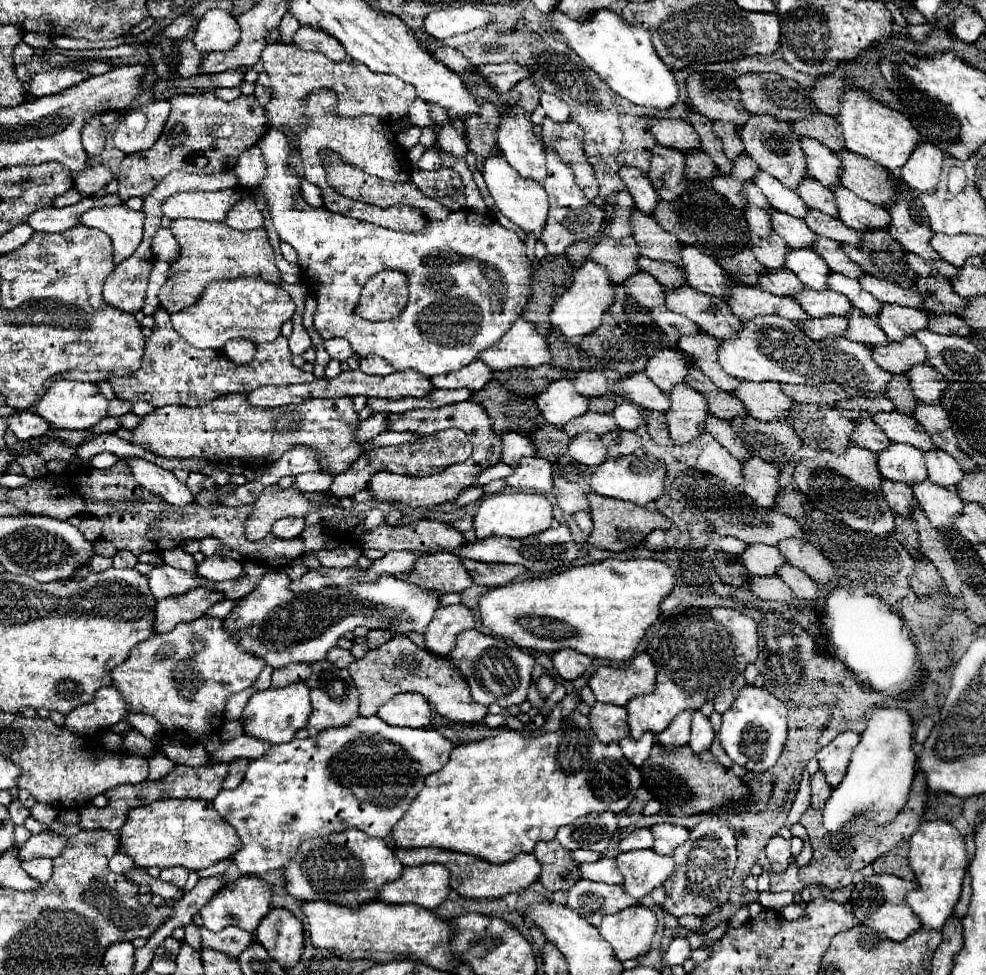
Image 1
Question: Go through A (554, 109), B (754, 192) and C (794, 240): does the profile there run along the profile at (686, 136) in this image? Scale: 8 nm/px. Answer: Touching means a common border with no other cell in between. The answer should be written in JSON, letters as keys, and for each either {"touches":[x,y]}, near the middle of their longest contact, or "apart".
{"A":"apart","B":"apart","C":"apart"}

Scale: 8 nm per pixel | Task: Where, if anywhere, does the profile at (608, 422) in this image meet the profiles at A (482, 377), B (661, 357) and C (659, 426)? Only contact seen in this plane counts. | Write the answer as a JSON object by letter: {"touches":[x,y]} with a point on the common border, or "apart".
{"A":"apart","B":"apart","C":"apart"}

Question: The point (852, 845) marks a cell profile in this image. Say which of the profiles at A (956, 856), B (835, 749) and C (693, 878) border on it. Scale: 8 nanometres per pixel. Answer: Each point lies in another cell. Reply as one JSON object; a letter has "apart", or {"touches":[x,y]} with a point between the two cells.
{"A":{"touches":[915,830]},"B":{"touches":[825,779]},"C":"apart"}

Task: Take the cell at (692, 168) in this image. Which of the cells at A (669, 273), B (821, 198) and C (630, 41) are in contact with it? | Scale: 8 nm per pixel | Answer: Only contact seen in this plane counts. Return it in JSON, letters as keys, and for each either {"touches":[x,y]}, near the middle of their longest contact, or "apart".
{"A":"apart","B":"apart","C":"apart"}

